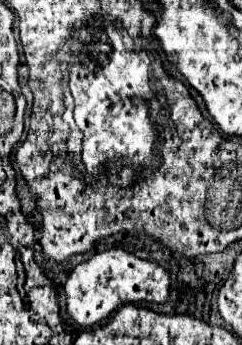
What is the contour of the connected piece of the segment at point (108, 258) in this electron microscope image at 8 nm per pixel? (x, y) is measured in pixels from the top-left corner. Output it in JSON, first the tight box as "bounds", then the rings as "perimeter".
{"bounds":[65,248,171,326],"perimeter":[[[111,248],[91,256],[87,262],[75,266],[65,282],[65,296],[67,296],[67,316],[79,326],[93,326],[119,306],[127,302],[157,302],[163,304],[169,300],[171,294],[171,274],[155,262],[141,260],[123,248]]]}

